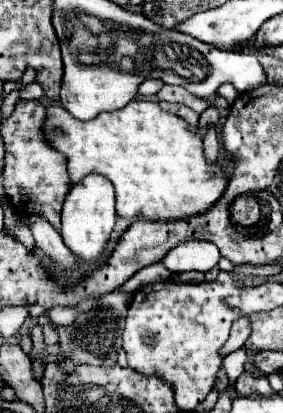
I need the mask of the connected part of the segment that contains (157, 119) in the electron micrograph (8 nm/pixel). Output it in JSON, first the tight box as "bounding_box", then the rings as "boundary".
{"bounding_box":[44,99,228,221],"boundary":[[[134,99],[124,109],[100,113],[92,121],[78,121],[64,107],[52,105],[46,109],[44,133],[48,143],[66,155],[72,183],[78,183],[84,175],[90,173],[106,175],[112,181],[116,189],[116,213],[120,217],[142,221],[174,221],[206,213],[228,187],[228,175],[224,169],[218,165],[218,161],[210,163],[204,155],[200,131],[210,123],[210,119],[218,119],[218,111],[214,107],[200,115],[198,131],[194,131],[182,117],[162,111],[158,103]]]}

